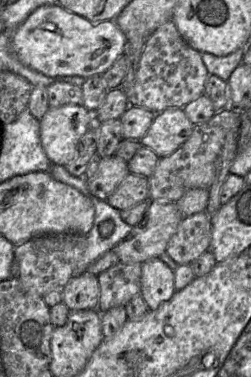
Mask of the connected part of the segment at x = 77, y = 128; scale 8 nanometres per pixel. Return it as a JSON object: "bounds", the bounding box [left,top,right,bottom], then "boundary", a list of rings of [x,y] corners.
{"bounds":[40,105,95,166],"boundary":[[[63,105],[49,108],[40,122],[40,140],[43,150],[52,164],[66,166],[75,155],[82,136],[95,125],[93,113],[83,105]]]}

